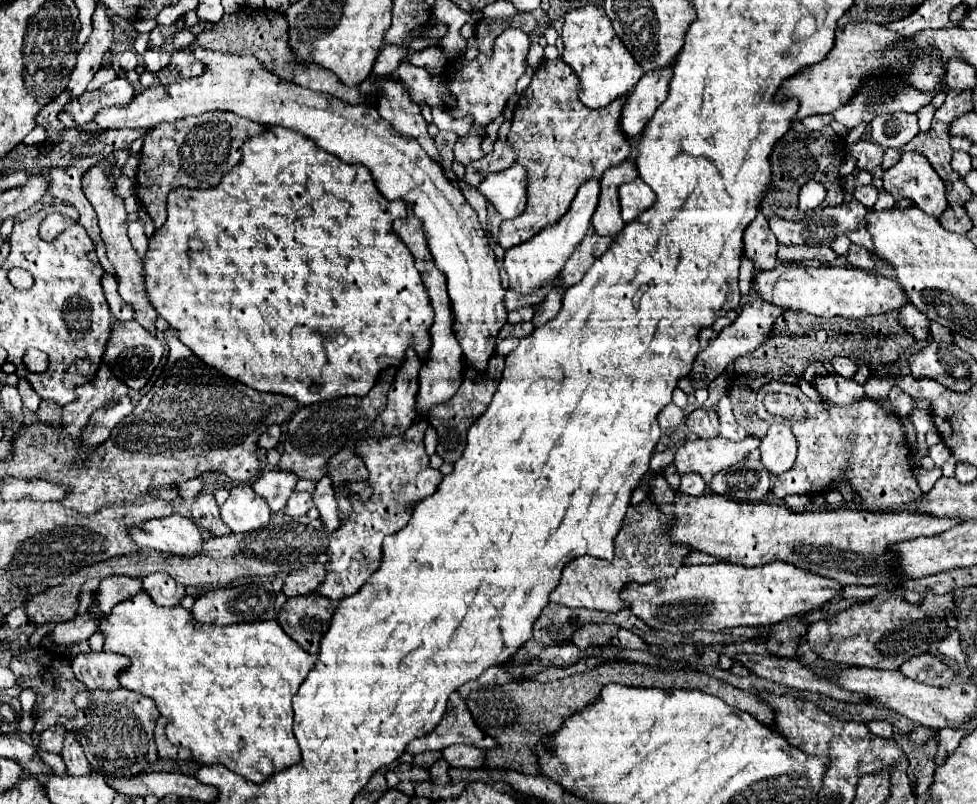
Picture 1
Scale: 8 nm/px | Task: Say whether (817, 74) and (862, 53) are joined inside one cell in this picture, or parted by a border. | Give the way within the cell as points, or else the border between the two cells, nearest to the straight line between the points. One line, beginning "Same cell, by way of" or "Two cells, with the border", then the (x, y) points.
Same cell, by way of (843, 65)

